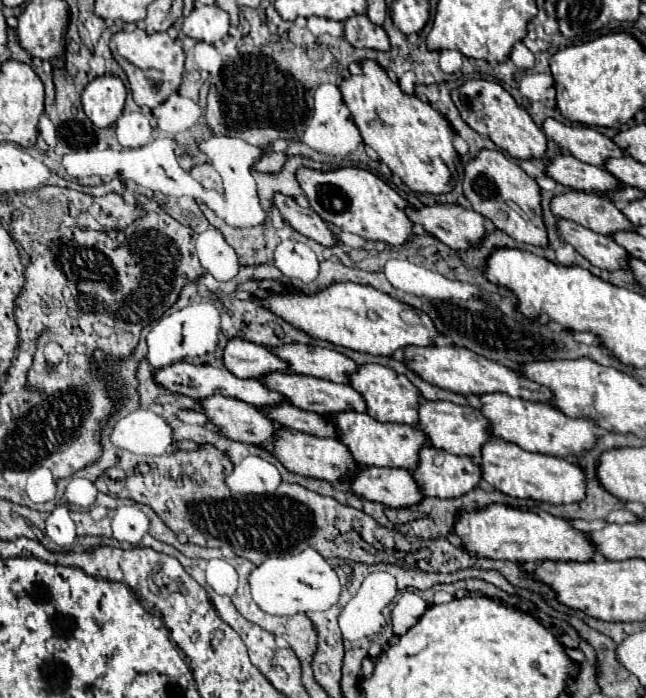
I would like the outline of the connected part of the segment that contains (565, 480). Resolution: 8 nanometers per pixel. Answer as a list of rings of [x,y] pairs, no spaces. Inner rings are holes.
[[[489,439],[481,447],[483,459],[481,459],[481,473],[483,479],[493,485],[493,489],[519,497],[519,499],[533,499],[533,501],[545,501],[545,503],[575,503],[585,499],[585,481],[579,465],[565,461],[561,457],[543,455],[543,453],[531,453],[523,451],[515,443],[507,443],[503,439]]]

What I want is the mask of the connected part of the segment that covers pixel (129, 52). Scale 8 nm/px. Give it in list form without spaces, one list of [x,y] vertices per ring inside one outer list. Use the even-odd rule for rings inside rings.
[[[137,27],[135,31],[119,31],[111,37],[111,52],[125,71],[133,101],[139,107],[153,109],[163,103],[169,93],[177,91],[183,77],[185,53],[177,39],[171,39],[165,31],[147,35],[145,29]]]

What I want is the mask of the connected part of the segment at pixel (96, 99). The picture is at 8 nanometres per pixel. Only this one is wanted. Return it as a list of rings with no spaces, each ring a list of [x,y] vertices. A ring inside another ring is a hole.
[[[105,73],[101,77],[95,77],[83,91],[81,103],[85,115],[97,125],[97,127],[109,127],[117,121],[117,117],[123,111],[127,97],[127,89],[121,77]]]

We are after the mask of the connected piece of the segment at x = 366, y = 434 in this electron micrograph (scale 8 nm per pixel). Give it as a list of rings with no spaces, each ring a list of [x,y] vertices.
[[[339,411],[339,413],[329,413],[329,419],[337,423],[337,431],[341,431],[341,443],[345,443],[349,451],[353,451],[353,459],[357,459],[357,463],[365,463],[373,467],[413,469],[417,465],[419,449],[427,443],[427,437],[417,427],[409,427],[401,423],[379,423],[371,419],[367,413]]]

